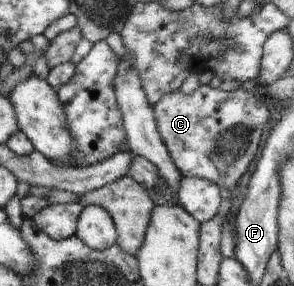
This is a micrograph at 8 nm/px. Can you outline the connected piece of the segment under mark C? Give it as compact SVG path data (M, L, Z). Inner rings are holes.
M200 85L190 96L184 96L176 90L162 94L160 100L151 105L161 141L182 177L204 178L214 182L218 188L225 188L228 191L236 187L238 178L248 168L250 160L254 158L258 150L262 130L270 117L268 108L256 97L257 93L247 92L240 88L220 91L208 85Z

